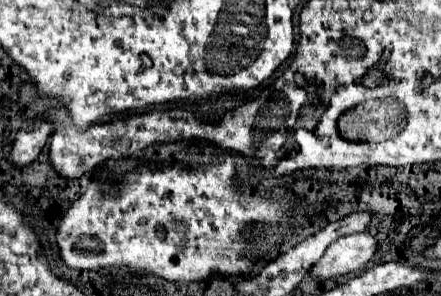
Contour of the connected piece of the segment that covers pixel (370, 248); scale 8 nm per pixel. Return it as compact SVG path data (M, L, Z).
M353 232L335 240L323 258L313 266L317 278L333 278L337 274L349 274L367 266L377 252L377 238L369 232Z

